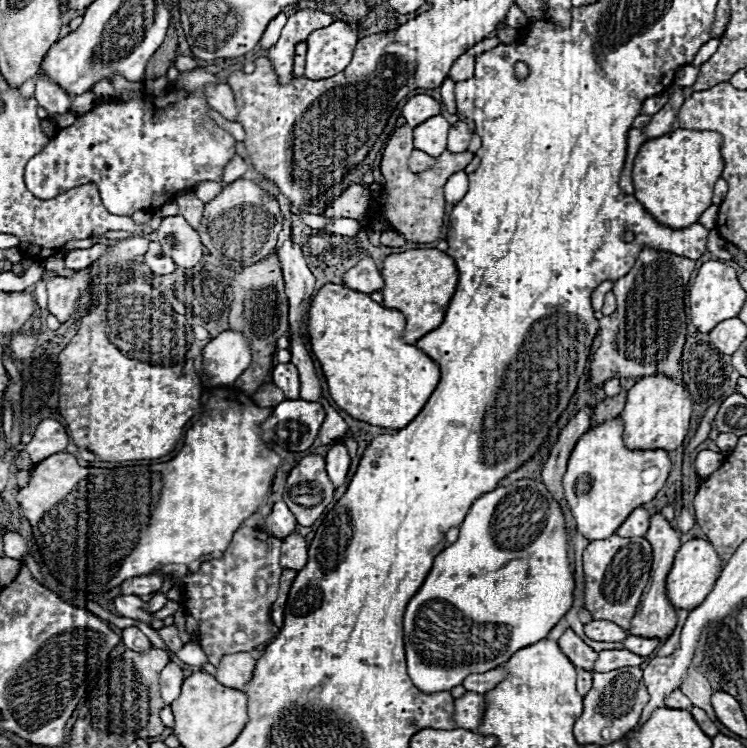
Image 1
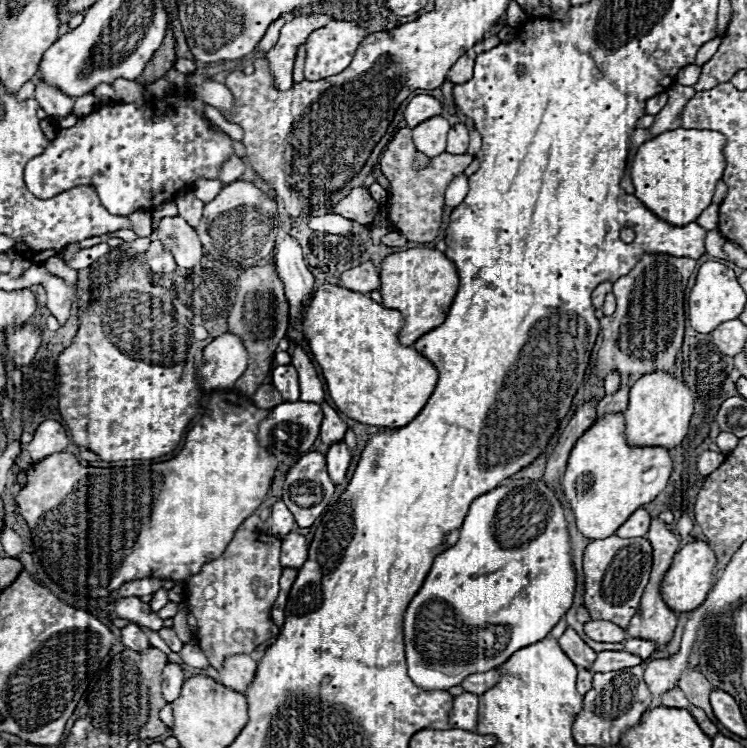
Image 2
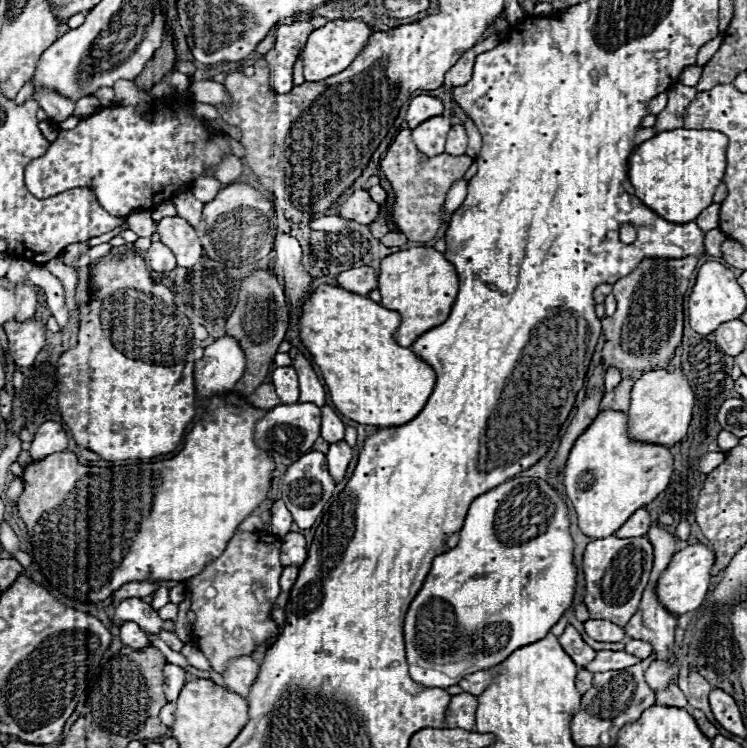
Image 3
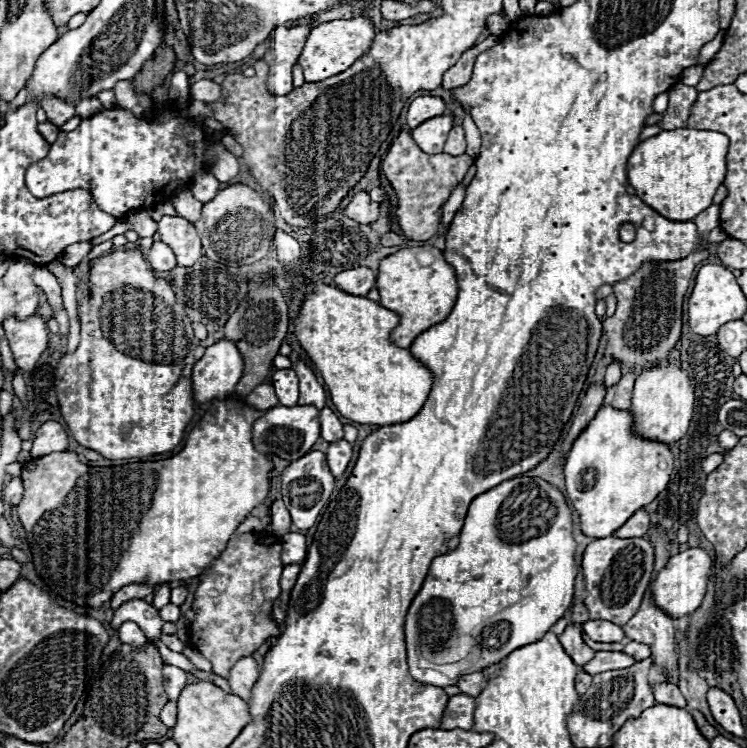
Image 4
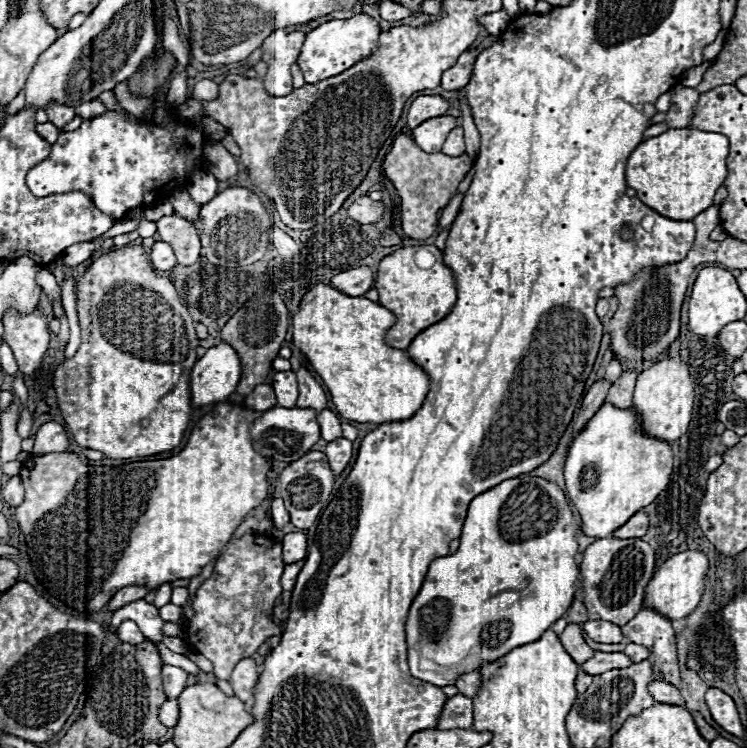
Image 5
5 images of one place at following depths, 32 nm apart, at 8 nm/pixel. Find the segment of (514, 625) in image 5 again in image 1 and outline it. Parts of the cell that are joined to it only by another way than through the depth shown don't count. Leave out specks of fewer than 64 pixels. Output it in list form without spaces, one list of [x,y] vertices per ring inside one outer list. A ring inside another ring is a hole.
[[[522,478],[482,494],[478,500],[474,500],[470,512],[466,514],[460,526],[458,540],[434,558],[434,566],[428,572],[424,584],[408,602],[404,614],[404,644],[408,674],[412,682],[426,694],[448,692],[454,686],[460,686],[470,674],[482,674],[496,666],[502,666],[520,648],[536,644],[538,640],[544,640],[548,636],[558,620],[570,610],[572,592],[574,574],[568,562],[568,536],[564,526],[564,514],[544,482]],[[468,622],[506,624],[508,630],[512,630],[506,648],[492,646],[492,654],[486,654],[486,644],[482,644],[482,640],[472,636],[472,632],[462,632],[476,626]]]

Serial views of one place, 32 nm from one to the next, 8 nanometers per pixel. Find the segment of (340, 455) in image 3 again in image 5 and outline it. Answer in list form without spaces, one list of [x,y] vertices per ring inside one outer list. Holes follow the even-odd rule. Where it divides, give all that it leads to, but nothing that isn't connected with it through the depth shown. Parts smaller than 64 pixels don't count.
[[[336,438],[332,442],[328,442],[326,446],[326,456],[330,462],[330,468],[336,476],[342,474],[342,470],[348,466],[350,458],[352,458],[352,442],[346,438]]]

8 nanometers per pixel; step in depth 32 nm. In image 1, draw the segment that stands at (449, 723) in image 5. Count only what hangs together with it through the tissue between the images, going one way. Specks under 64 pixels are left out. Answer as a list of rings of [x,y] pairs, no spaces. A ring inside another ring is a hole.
[[[466,692],[464,696],[456,698],[456,702],[454,702],[454,722],[456,722],[456,726],[476,732],[480,718],[482,718],[480,704],[482,704],[480,694]]]

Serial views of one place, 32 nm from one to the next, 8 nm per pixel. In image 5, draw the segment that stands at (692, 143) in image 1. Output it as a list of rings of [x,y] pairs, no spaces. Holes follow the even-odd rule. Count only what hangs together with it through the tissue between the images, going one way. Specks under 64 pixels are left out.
[[[674,128],[644,140],[628,158],[626,182],[648,208],[672,220],[692,220],[712,206],[714,192],[724,184],[728,170],[728,138],[698,128]]]

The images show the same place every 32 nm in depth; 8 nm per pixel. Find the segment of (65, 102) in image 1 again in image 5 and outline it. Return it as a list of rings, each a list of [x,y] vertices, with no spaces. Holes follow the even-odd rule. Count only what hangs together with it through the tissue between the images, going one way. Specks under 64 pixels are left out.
[[[50,104],[46,106],[46,112],[48,112],[48,120],[58,128],[62,130],[68,122],[72,122],[72,118],[76,116],[74,114],[74,108],[70,106],[62,106],[62,104]]]

